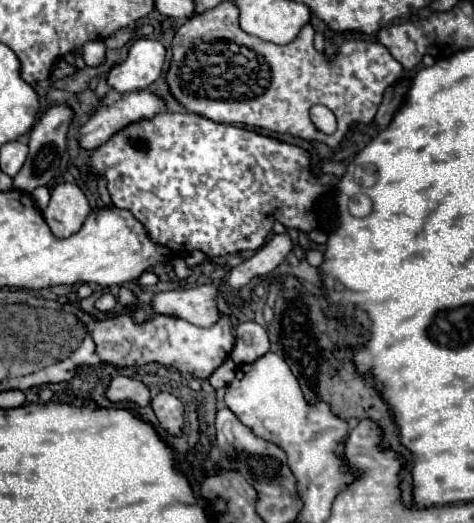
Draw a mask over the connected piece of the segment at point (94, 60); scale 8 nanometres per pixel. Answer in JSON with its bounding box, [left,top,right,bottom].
[83,41,105,67]

